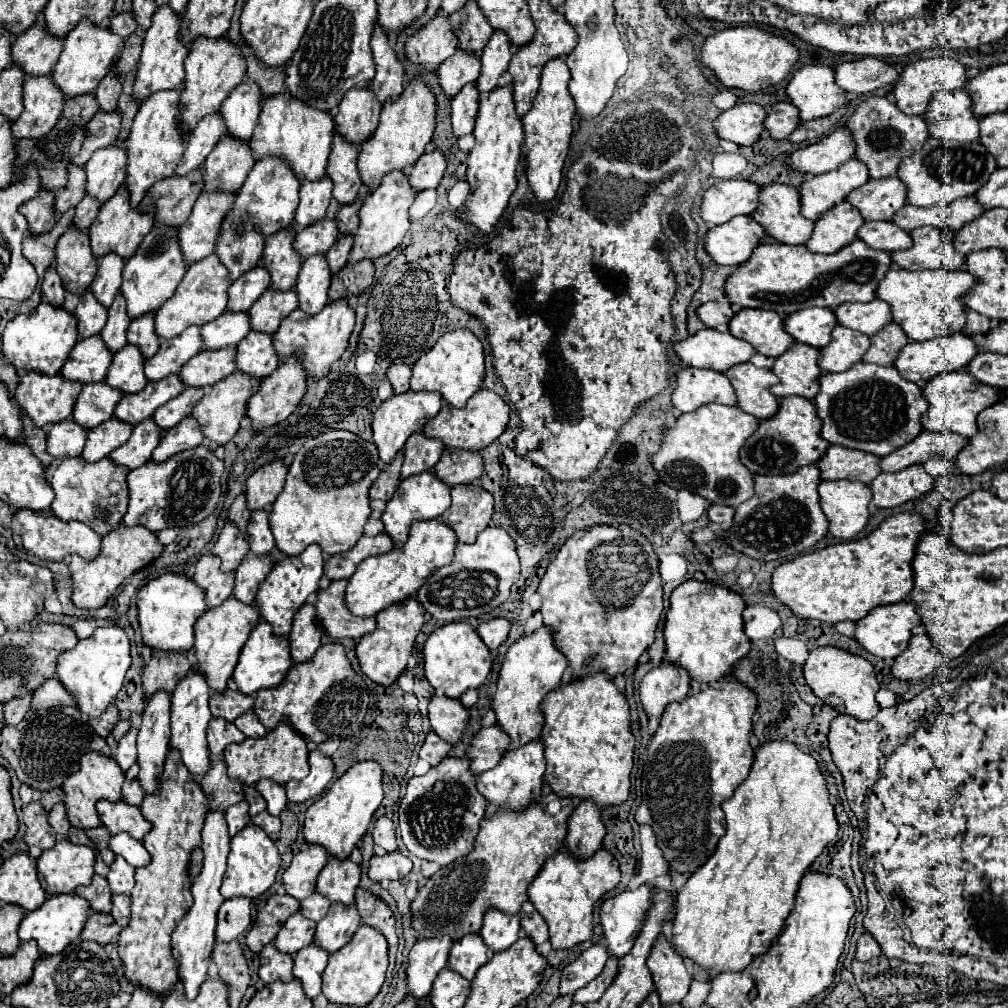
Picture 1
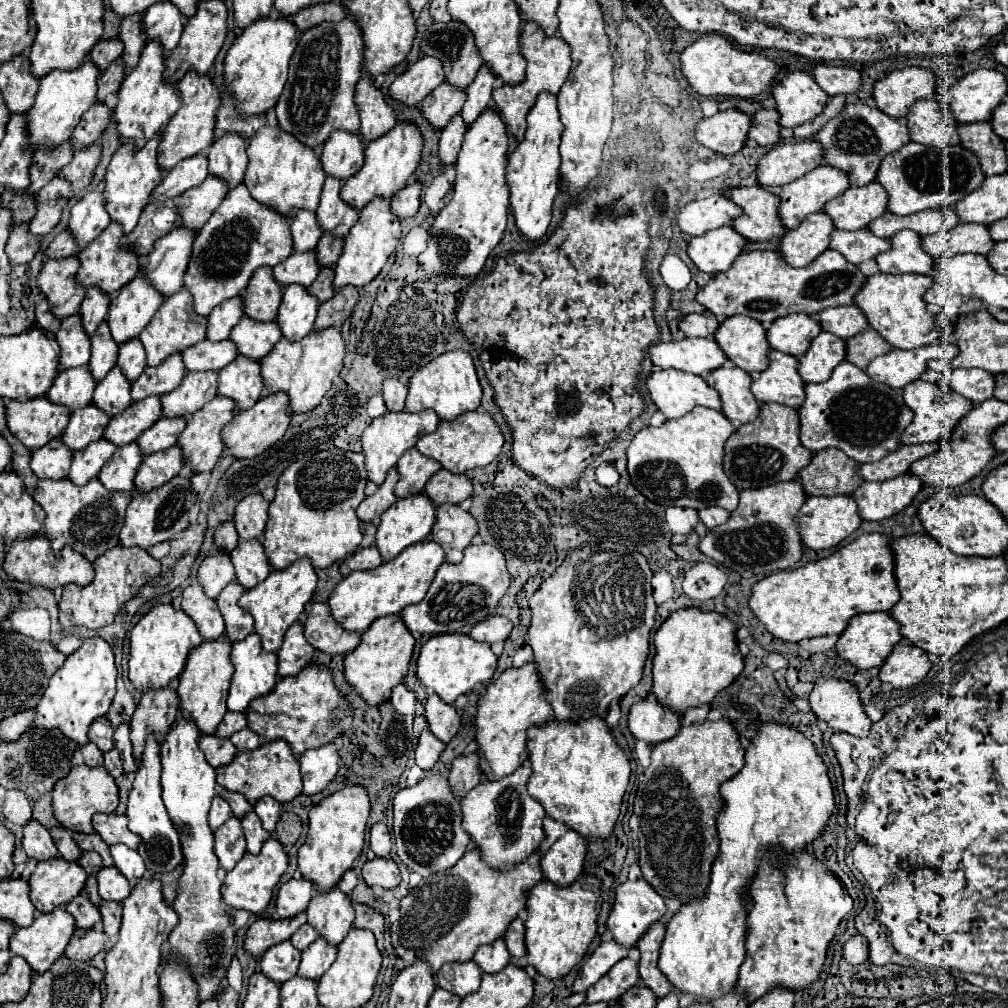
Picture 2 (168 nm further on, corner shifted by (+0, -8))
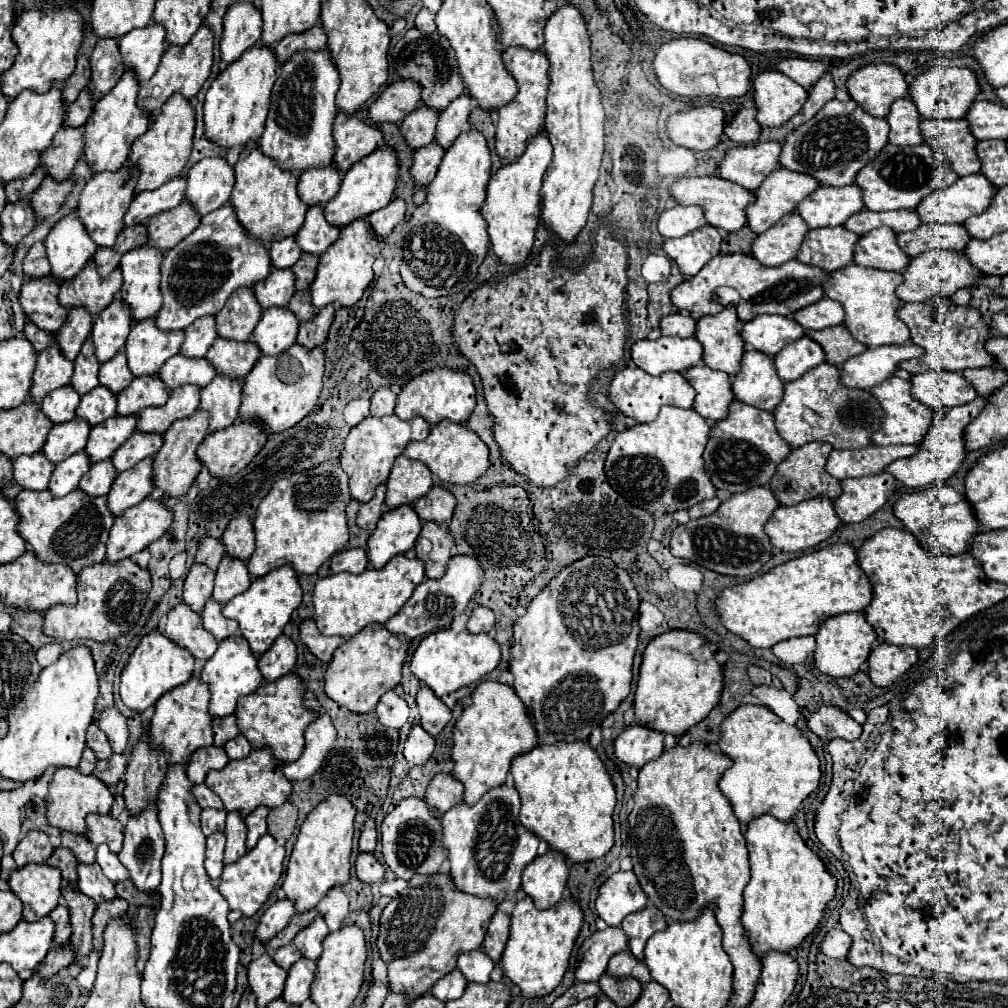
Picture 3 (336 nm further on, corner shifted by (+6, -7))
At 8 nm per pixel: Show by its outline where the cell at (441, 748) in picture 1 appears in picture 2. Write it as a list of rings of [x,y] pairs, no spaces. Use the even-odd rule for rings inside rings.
[[[423,730],[421,736],[419,736],[419,742],[417,742],[417,750],[415,750],[415,764],[421,766],[423,770],[431,770],[433,764],[439,760],[441,752],[445,750],[445,744],[435,738],[431,734],[431,730]]]

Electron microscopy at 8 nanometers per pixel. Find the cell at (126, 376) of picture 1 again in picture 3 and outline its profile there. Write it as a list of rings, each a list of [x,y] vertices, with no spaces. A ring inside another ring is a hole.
[[[99,385],[93,391],[85,393],[77,407],[77,417],[89,421],[89,425],[103,423],[105,419],[115,415],[117,415],[117,397],[105,385]]]

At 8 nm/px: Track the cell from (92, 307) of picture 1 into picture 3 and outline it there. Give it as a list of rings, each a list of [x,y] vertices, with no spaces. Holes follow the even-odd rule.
[[[51,337],[53,343],[45,351],[37,355],[37,371],[33,375],[33,387],[31,387],[31,399],[35,403],[41,403],[41,399],[63,385],[69,385],[69,379],[73,375],[73,361],[69,361],[57,343],[57,337]]]

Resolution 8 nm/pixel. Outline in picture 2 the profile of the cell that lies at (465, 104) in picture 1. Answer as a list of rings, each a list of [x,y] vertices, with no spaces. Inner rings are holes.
[[[459,114],[451,120],[451,124],[447,124],[447,128],[441,130],[441,134],[439,134],[439,152],[437,152],[441,164],[455,164],[465,132],[467,132],[467,126],[463,124]]]

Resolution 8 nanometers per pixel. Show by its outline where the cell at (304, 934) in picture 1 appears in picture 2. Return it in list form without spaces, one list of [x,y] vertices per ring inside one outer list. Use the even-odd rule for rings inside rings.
[[[283,942],[277,946],[271,946],[259,962],[259,972],[263,972],[269,980],[275,980],[277,984],[283,984],[285,980],[293,978],[299,968],[301,952],[291,946],[291,942]]]

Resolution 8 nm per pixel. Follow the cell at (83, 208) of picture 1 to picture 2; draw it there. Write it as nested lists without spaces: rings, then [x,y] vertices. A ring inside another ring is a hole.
[[[67,230],[63,234],[57,234],[51,240],[51,244],[47,246],[45,256],[47,258],[55,258],[55,260],[67,258],[67,256],[75,256],[75,240],[73,240],[73,236]]]

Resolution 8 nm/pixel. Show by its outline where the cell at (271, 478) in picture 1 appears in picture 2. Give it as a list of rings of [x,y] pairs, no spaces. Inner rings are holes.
[[[261,494],[247,496],[237,504],[233,524],[241,540],[253,540],[263,536],[267,524],[267,508],[269,502]]]

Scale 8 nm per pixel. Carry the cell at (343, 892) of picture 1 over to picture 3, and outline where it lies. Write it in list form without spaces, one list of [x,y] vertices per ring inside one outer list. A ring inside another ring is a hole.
[[[319,913],[313,923],[309,923],[309,927],[301,929],[297,933],[297,937],[293,939],[295,945],[301,949],[303,957],[309,959],[319,959],[321,951],[323,951],[323,939],[329,935],[329,927],[325,923],[325,917]]]

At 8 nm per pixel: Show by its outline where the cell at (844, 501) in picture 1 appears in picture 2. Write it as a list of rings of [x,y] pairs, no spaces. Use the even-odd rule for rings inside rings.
[[[809,496],[809,500],[797,512],[797,528],[805,548],[833,548],[849,534],[853,534],[861,524],[857,504],[851,496]]]

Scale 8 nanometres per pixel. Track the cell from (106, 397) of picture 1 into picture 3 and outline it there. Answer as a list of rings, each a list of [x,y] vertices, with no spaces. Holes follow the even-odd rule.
[[[79,417],[53,425],[53,429],[49,431],[49,437],[45,441],[45,447],[43,447],[45,457],[51,463],[61,463],[69,455],[85,449],[89,431],[91,431],[91,425]]]

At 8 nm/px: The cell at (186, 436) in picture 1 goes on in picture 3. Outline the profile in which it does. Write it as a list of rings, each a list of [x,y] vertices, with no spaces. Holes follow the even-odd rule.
[[[147,457],[141,463],[137,463],[135,467],[117,475],[117,479],[107,495],[109,497],[107,507],[113,509],[115,515],[121,515],[125,509],[129,509],[129,507],[141,503],[145,497],[149,497],[153,489],[155,489],[153,459]]]

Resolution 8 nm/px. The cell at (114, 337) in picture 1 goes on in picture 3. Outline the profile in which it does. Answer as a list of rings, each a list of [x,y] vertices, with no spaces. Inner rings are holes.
[[[89,337],[77,359],[75,359],[75,373],[71,377],[71,387],[79,393],[79,395],[85,395],[89,393],[91,389],[95,389],[99,385],[99,379],[97,379],[97,373],[99,373],[99,359],[95,357],[95,345],[93,345],[93,339]]]

